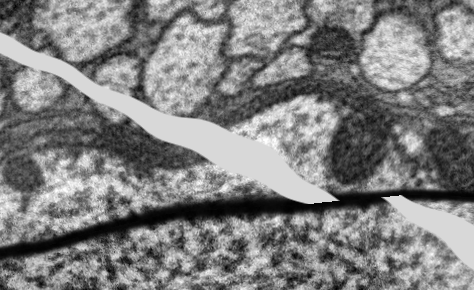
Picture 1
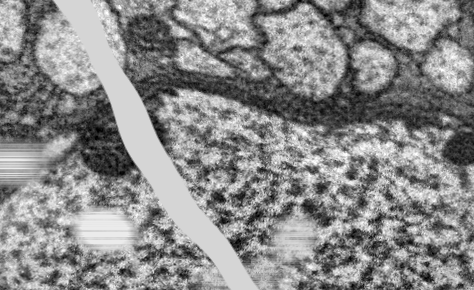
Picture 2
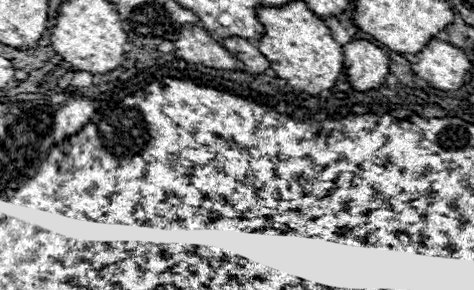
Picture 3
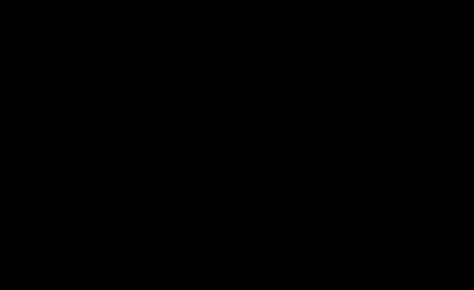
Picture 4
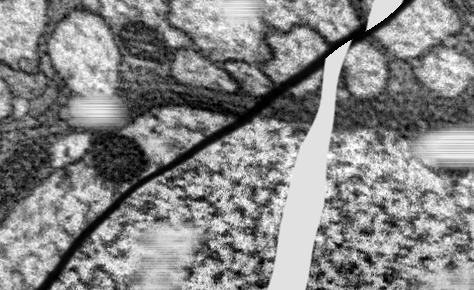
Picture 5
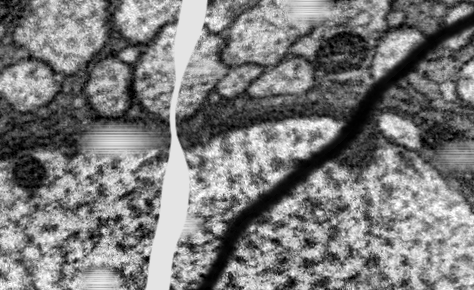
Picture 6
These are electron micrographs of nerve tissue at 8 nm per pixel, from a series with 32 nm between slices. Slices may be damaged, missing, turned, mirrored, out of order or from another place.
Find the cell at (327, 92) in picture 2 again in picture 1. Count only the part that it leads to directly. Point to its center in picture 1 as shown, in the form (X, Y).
(187, 63)

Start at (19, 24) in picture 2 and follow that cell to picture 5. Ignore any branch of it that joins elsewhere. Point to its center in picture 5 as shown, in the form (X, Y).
(10, 28)

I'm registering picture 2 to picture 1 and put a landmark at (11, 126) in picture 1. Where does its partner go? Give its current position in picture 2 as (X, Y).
(473, 106)

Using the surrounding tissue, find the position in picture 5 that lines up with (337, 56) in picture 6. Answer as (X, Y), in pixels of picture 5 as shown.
(149, 46)

